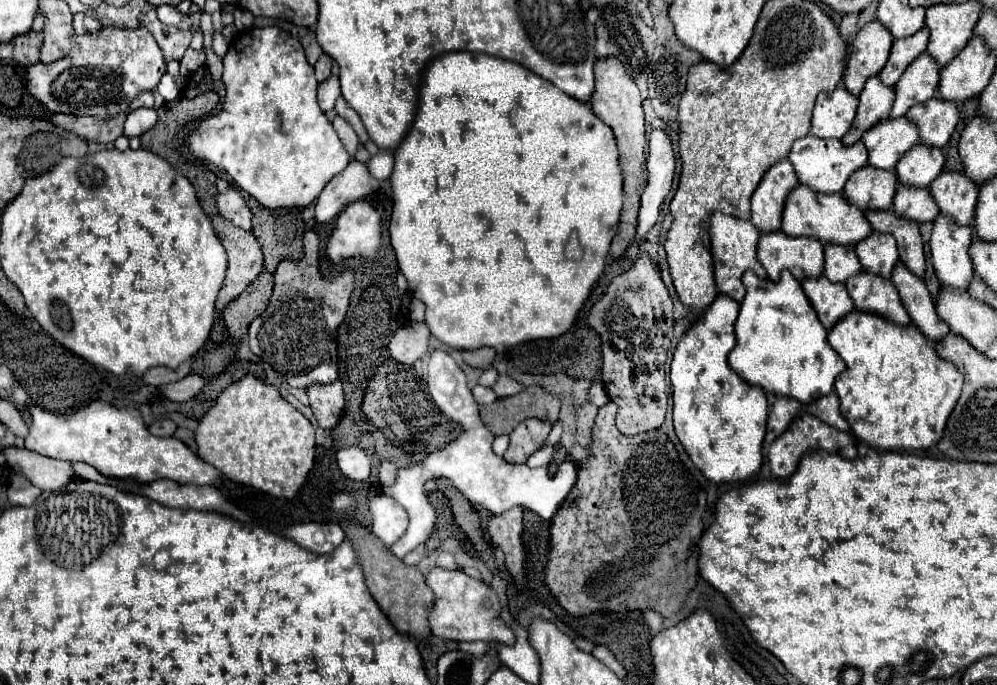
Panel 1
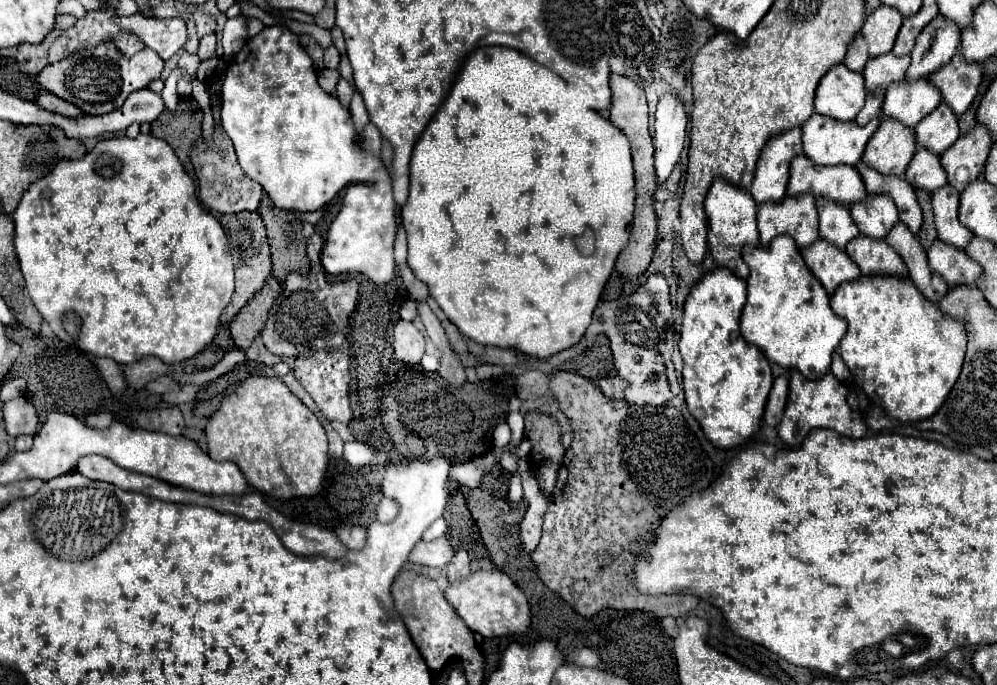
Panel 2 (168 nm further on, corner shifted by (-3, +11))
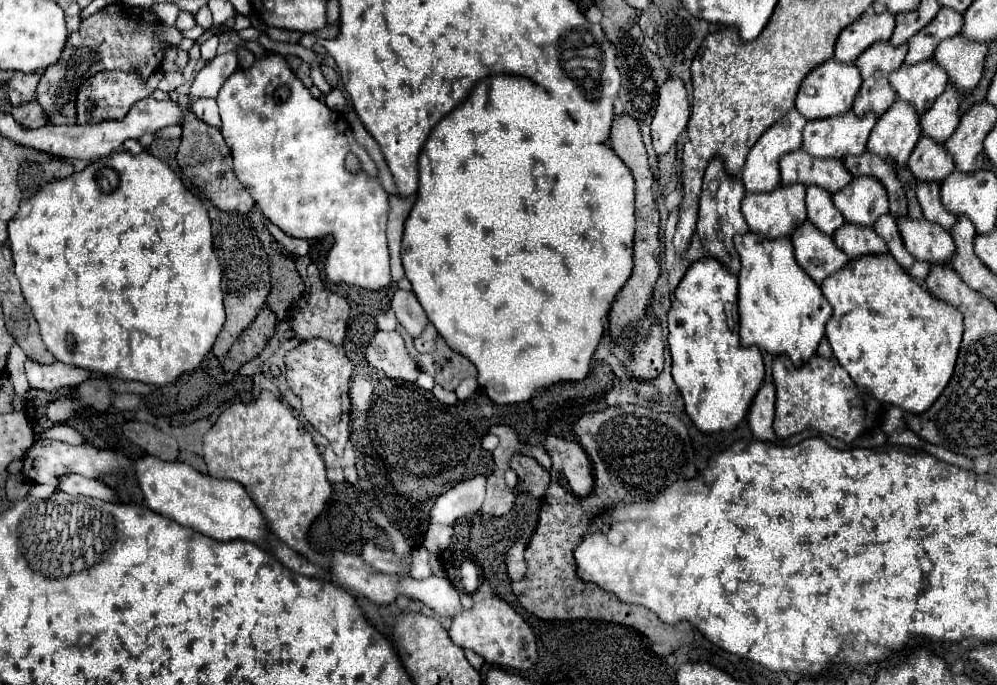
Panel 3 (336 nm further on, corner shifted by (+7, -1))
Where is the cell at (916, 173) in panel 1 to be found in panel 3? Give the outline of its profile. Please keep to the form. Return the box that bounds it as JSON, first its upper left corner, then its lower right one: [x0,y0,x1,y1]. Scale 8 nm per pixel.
[921,83,959,143]

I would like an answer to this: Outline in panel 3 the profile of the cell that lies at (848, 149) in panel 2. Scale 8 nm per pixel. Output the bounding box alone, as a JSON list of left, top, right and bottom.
[803,109,877,159]

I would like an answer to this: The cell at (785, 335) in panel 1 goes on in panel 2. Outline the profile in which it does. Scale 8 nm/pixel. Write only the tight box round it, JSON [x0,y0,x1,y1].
[739,237,847,379]

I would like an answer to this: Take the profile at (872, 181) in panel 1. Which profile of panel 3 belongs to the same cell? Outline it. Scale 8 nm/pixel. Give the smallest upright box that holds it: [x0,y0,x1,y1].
[867,99,921,165]

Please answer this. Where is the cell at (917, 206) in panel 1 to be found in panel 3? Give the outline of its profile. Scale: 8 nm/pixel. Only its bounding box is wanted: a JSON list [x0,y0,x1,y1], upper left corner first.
[909,135,955,183]

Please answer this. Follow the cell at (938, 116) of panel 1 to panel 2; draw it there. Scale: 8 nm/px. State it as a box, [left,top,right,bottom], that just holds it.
[929,53,981,115]

